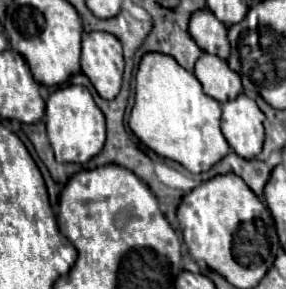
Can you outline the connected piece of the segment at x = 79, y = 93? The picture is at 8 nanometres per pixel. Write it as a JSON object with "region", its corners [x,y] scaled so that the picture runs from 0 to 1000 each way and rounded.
{"region":[[[234,294],[185,315],[164,343],[150,419],[164,426],[164,467],[206,564],[304,564],[367,502],[367,405],[325,349],[325,329],[290,294]]]}

